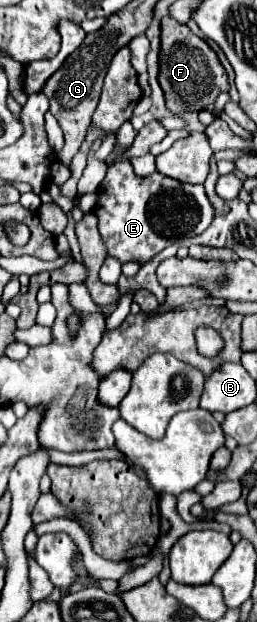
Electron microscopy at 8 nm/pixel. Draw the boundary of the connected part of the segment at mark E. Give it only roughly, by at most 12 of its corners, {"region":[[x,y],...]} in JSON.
{"region":[[128,160],[92,212],[108,256],[144,266],[214,220],[204,186]]}

